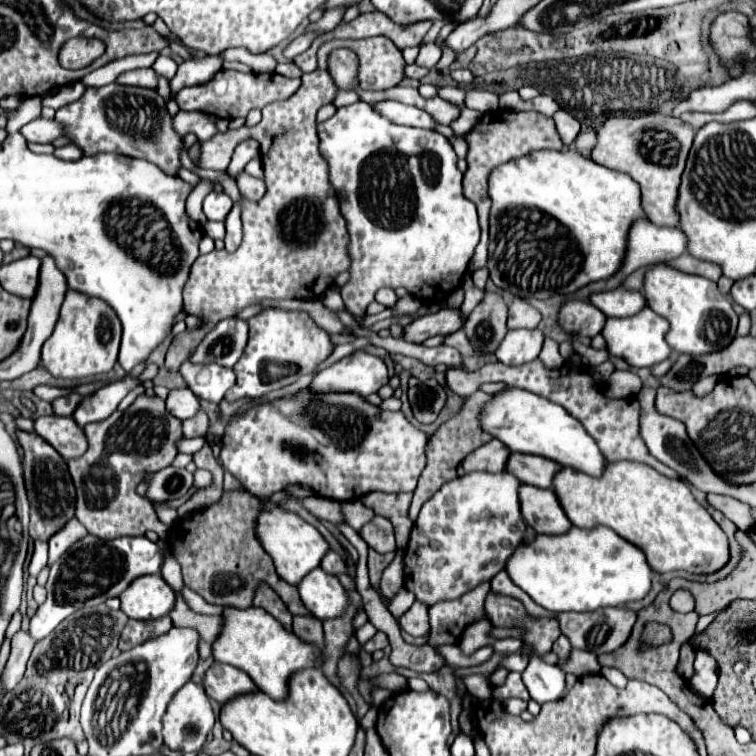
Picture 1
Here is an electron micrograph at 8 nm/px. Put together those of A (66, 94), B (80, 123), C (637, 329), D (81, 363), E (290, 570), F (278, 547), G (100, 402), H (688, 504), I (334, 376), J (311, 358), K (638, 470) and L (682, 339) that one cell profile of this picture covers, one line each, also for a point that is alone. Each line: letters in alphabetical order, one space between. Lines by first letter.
A
B
C
D
E F
G
H K
I
J
L

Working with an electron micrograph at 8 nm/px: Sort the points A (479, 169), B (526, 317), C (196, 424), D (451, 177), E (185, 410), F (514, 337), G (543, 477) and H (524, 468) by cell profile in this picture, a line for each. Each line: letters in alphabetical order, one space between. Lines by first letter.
A
B
C
D
E
F
G H

